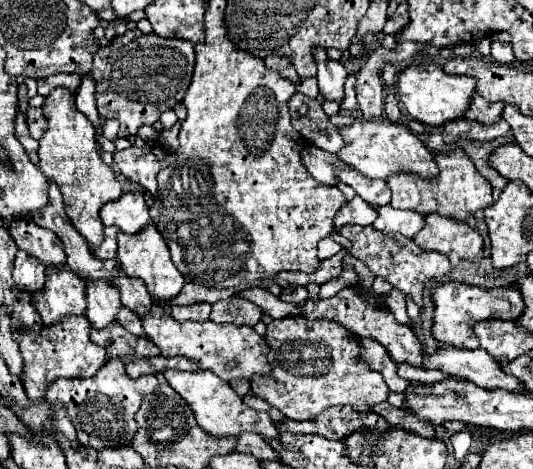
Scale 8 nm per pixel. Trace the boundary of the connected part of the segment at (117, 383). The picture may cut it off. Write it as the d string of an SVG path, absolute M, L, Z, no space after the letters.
M120 359L108 361L94 377L76 377L76 379L56 379L48 393L46 401L50 405L62 403L70 421L74 423L78 431L78 441L84 447L94 447L96 451L102 449L118 449L118 447L130 447L134 441L134 435L138 431L136 423L136 411L146 399L146 395L154 393L158 387L158 379L154 375L144 375L142 379L134 381L126 375L124 363Z

